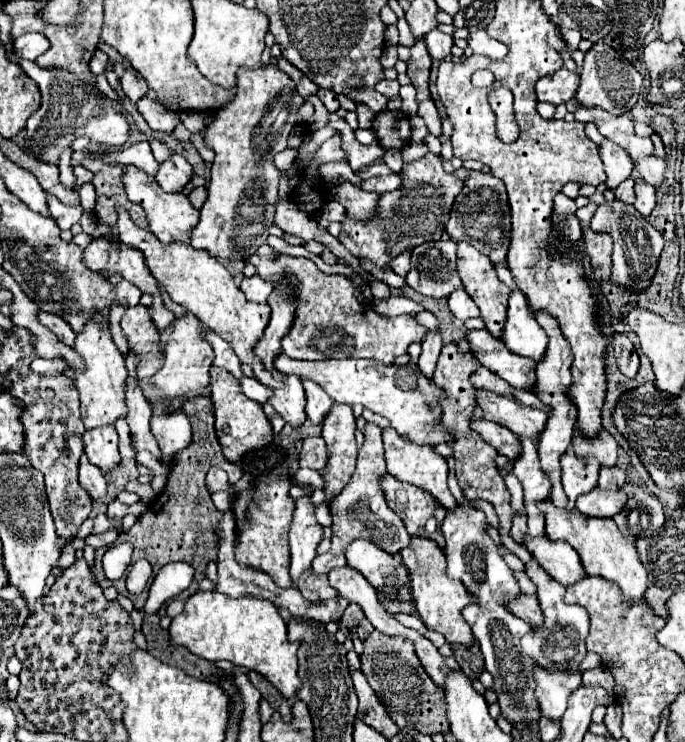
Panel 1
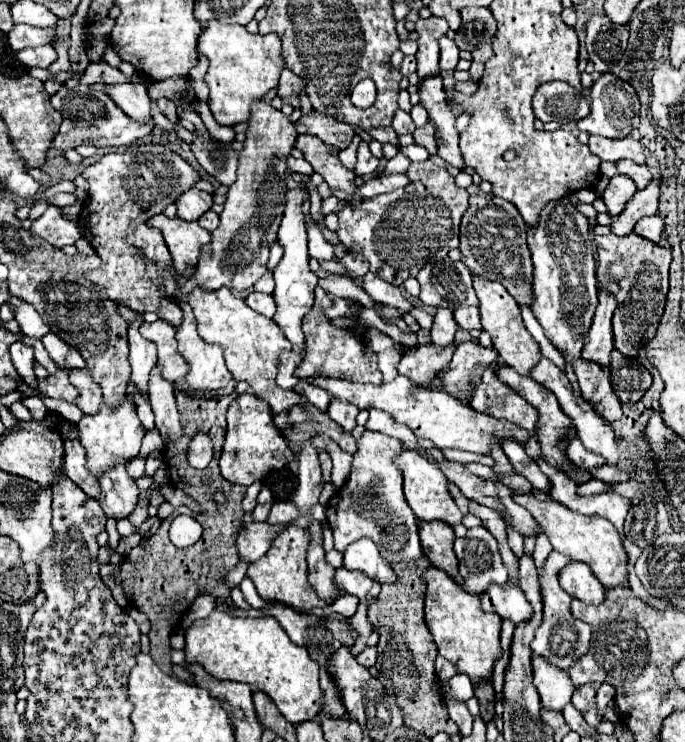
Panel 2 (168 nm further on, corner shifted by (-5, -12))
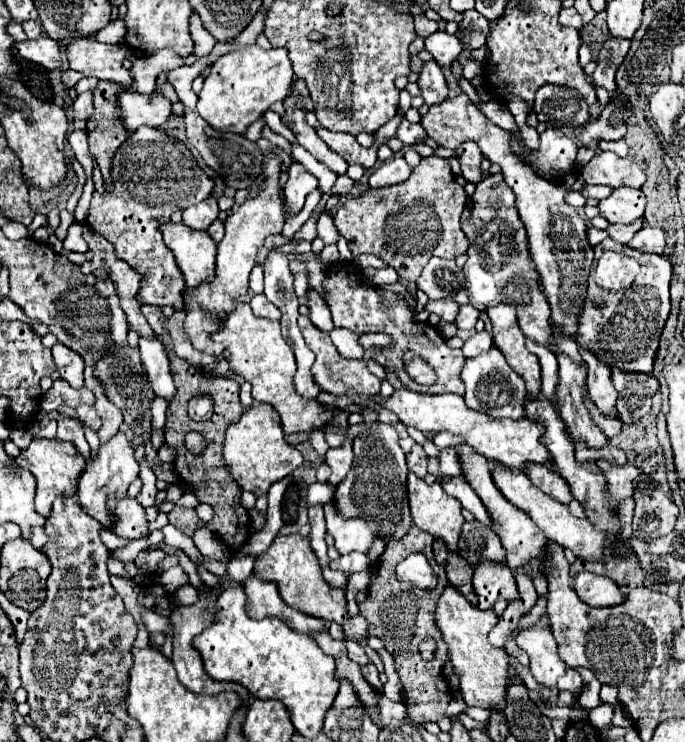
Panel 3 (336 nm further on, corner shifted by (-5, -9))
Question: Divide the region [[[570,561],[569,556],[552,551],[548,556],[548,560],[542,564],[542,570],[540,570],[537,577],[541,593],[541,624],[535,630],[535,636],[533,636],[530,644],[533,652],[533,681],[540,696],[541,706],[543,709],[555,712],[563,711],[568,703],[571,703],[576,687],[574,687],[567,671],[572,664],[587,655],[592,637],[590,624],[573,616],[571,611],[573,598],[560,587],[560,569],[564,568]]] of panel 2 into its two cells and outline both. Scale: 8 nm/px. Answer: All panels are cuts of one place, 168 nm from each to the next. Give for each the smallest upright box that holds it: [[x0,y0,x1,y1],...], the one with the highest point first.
[[530,551,592,671],[533,654,576,712]]

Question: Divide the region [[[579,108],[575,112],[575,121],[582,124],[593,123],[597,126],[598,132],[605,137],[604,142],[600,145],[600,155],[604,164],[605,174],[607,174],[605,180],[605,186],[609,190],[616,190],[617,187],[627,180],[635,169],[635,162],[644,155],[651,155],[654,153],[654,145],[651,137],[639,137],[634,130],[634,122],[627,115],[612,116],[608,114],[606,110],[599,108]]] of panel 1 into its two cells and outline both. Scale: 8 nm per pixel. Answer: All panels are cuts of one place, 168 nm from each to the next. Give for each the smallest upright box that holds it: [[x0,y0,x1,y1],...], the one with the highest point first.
[[575,108,654,162],[600,139,635,190]]

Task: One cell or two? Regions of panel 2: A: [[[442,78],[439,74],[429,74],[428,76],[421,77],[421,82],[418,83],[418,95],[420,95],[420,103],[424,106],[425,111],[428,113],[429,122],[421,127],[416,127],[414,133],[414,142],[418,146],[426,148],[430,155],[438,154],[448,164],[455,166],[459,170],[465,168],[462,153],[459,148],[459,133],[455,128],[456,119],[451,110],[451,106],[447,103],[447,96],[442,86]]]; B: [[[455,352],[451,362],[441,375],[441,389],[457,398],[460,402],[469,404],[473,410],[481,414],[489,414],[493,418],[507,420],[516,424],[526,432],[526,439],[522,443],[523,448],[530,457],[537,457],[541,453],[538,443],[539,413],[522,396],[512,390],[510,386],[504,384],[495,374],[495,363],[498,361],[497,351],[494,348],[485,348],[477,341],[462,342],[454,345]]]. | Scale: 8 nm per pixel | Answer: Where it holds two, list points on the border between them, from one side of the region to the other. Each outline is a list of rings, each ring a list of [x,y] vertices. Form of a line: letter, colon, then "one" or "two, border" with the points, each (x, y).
A: two, border (429, 120), (434, 128), (437, 153)
B: two, border (494, 365), (489, 364), (483, 370), (469, 403)

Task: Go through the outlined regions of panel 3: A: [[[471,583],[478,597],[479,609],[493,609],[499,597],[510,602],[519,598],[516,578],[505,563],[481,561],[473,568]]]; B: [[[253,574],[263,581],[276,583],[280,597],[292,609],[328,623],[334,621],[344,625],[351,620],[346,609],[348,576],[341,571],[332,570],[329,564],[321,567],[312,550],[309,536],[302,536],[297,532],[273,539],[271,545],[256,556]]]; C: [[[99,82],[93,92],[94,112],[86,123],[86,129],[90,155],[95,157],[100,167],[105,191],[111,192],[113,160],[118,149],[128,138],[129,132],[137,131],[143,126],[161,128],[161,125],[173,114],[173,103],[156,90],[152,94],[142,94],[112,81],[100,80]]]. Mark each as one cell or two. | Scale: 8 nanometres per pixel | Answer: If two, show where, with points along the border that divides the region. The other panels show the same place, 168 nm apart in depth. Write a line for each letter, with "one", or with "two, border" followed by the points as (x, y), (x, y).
A: one
B: two, border (322, 567), (321, 574), (323, 578), (329, 584), (344, 590)
C: two, border (128, 90), (123, 91), (118, 96), (118, 106), (122, 115), (122, 123), (129, 131)

